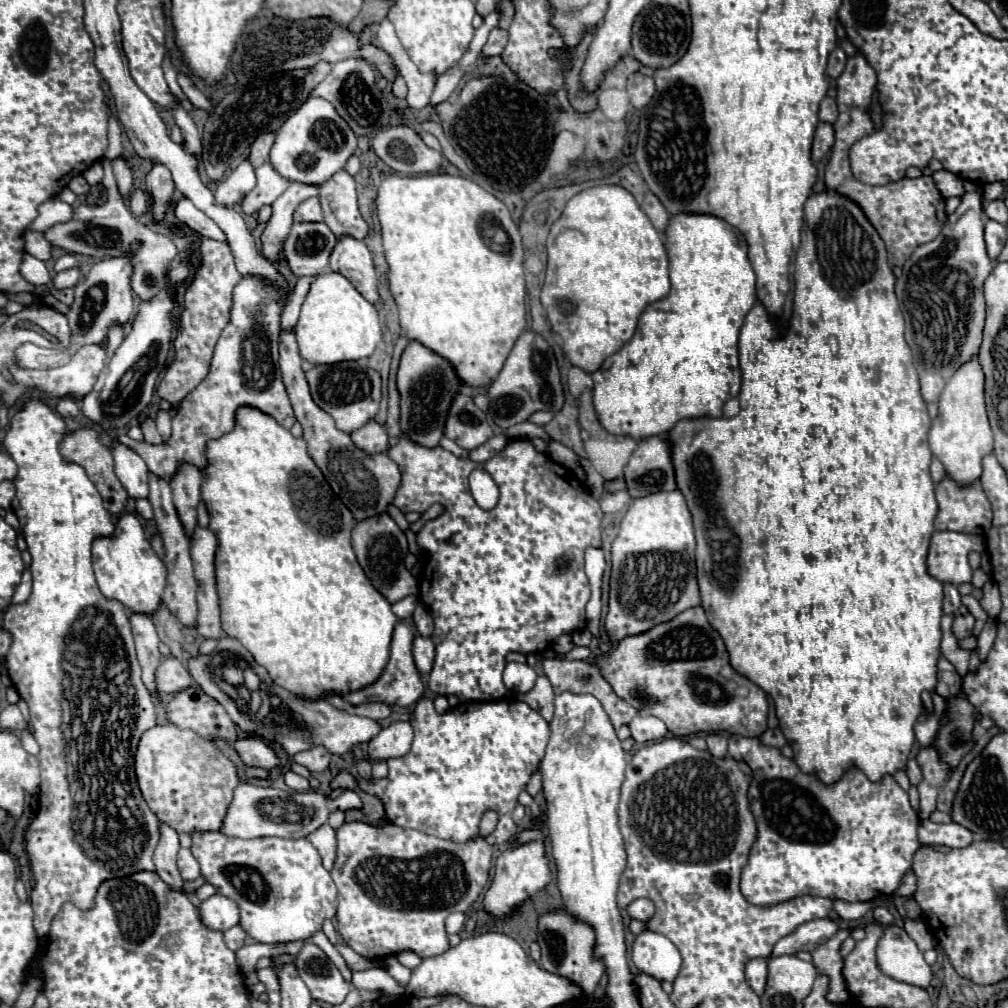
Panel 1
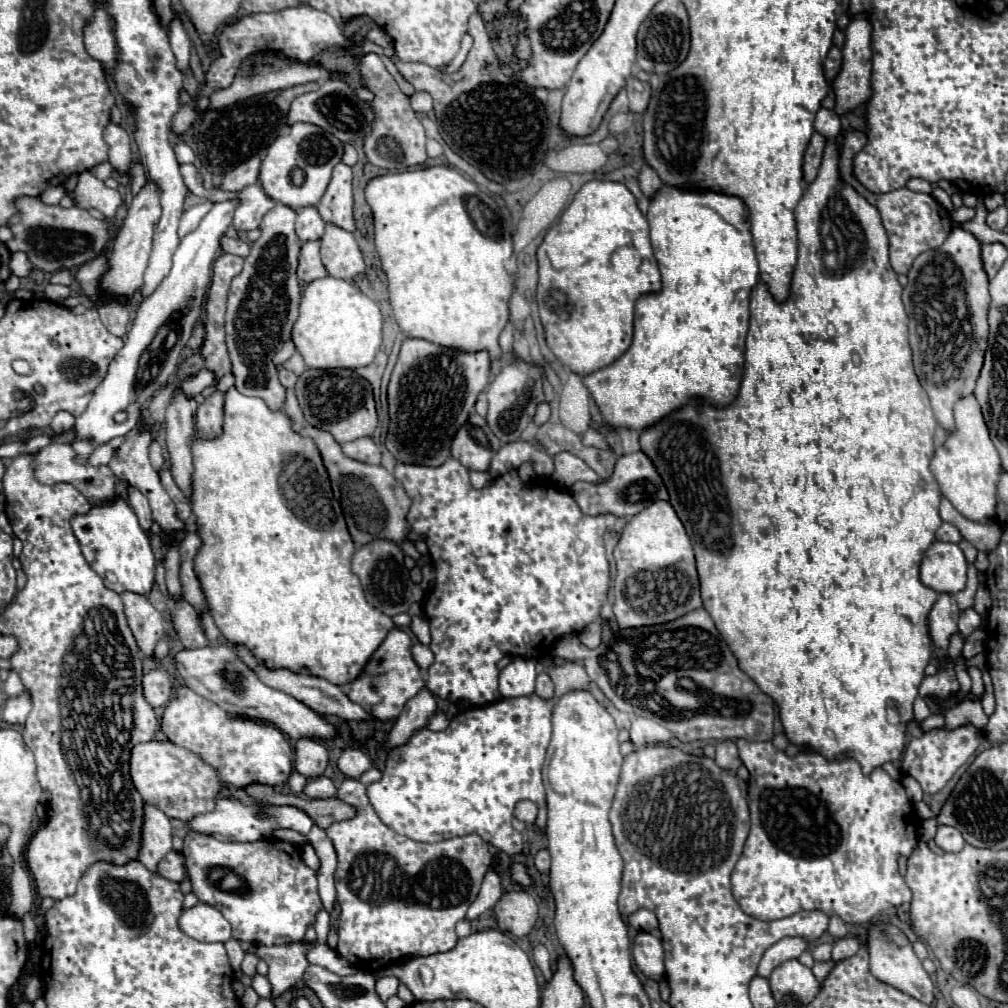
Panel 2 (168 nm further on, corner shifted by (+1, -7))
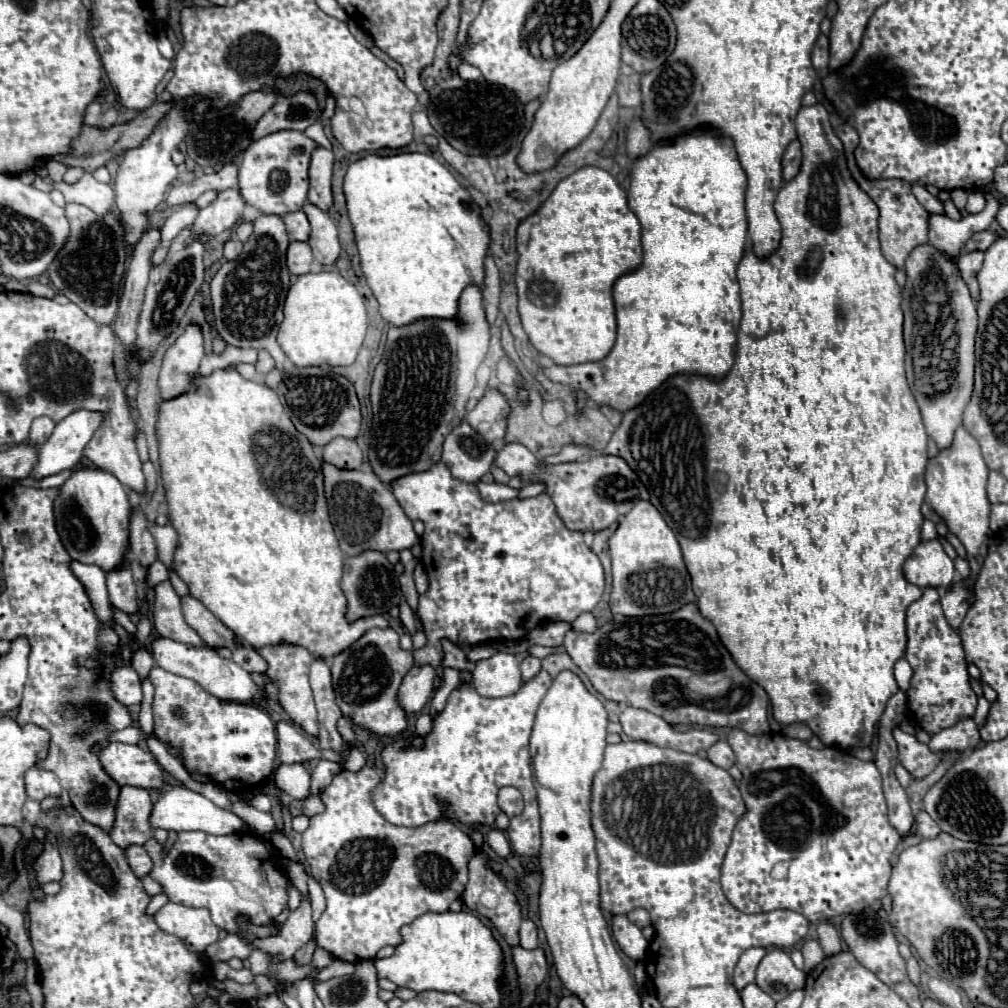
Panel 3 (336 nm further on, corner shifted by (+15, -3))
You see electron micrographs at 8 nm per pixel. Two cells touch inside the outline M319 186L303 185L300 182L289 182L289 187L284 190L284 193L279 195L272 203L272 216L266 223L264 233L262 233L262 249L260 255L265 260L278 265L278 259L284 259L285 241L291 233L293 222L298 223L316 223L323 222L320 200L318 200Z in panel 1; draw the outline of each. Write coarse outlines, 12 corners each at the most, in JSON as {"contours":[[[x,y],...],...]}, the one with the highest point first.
{"contours":[[[289,182],[272,203],[260,255],[278,265],[300,203],[319,186]],[[318,196],[298,205],[293,222],[323,222]]]}

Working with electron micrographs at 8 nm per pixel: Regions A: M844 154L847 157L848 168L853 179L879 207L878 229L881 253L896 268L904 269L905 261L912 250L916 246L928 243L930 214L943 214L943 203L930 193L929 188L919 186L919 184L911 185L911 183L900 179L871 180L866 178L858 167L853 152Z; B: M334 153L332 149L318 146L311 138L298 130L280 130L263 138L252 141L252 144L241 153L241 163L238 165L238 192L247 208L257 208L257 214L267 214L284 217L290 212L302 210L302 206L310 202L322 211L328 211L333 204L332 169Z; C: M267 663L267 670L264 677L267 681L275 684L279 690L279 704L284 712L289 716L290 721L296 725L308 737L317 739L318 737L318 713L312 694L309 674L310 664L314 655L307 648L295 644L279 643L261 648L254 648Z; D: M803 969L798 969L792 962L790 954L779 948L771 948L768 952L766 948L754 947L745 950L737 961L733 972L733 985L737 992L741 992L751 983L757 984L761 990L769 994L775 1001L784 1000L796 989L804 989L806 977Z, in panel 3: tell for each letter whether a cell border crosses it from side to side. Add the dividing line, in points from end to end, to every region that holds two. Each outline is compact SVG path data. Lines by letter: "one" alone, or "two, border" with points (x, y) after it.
A: two, border (912, 185), (912, 194), (930, 213)
B: two, border (317, 145), (310, 154), (307, 168), (308, 190), (306, 199), (308, 201)
C: one
D: two, border (767, 952), (758, 962), (755, 971), (755, 982)

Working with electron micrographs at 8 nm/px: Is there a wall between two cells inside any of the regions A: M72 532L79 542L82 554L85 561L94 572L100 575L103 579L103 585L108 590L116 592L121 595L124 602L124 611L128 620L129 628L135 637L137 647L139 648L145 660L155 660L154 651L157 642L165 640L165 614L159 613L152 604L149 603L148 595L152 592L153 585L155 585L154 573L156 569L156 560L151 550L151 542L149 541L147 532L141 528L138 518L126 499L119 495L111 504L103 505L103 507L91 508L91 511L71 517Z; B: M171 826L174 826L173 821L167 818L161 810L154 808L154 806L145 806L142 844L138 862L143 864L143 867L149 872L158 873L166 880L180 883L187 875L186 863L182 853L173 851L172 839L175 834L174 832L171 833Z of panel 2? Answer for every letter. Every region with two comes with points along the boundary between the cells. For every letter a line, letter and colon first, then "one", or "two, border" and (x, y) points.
A: two, border (120, 594), (123, 591), (130, 591), (147, 597)
B: two, border (172, 851), (158, 863), (158, 872)

